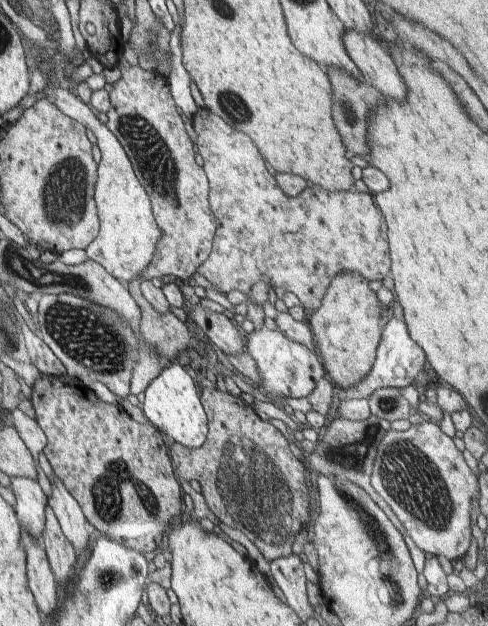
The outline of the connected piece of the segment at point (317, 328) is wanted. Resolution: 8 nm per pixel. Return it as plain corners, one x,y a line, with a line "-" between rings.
341,272
329,286
321,307
308,321
317,353
336,391
357,386
369,372
376,360
381,341
381,308
369,281
355,272

